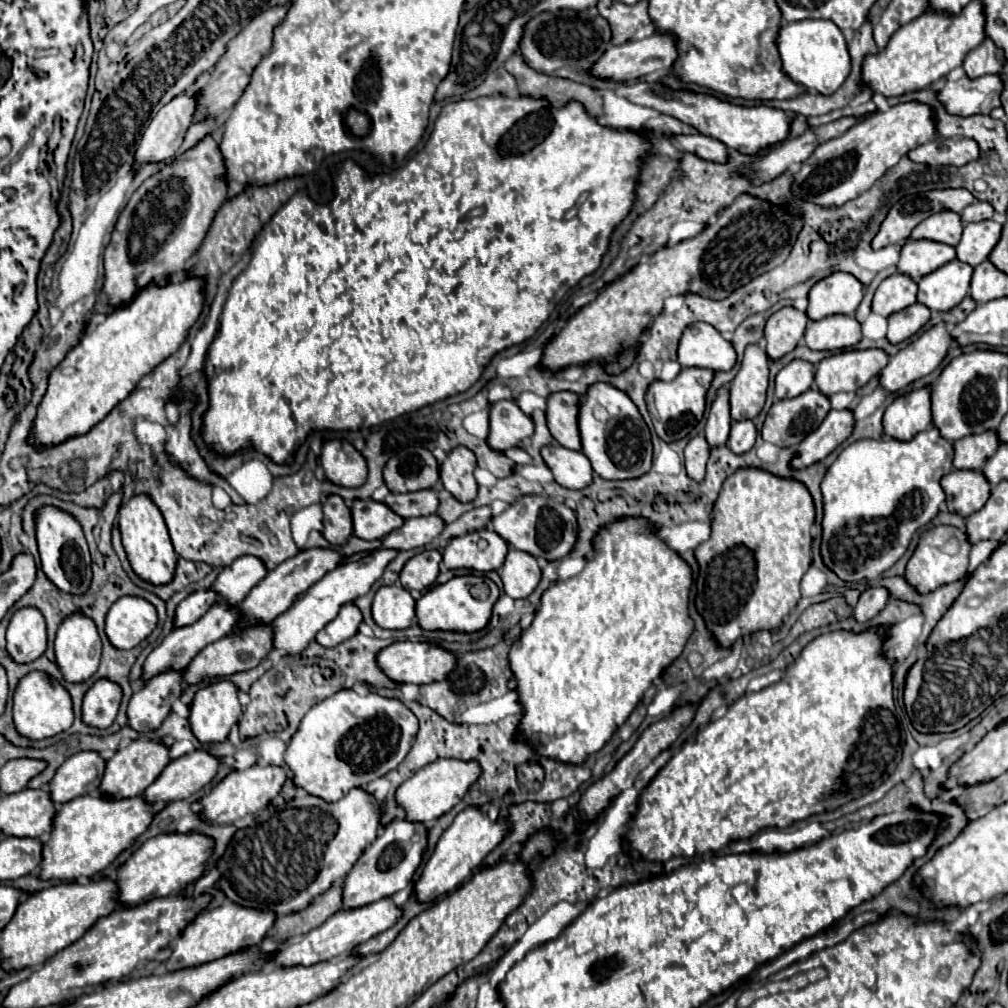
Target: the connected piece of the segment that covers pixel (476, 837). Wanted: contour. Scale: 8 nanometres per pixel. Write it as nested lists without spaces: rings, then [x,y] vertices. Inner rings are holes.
[[[477,805],[463,809],[455,817],[451,827],[441,835],[435,847],[435,853],[425,863],[421,877],[415,881],[415,893],[419,901],[429,901],[429,899],[435,899],[437,895],[457,889],[473,873],[473,869],[477,869],[483,863],[485,855],[489,855],[505,839],[509,829],[511,829],[511,821],[507,817],[491,821],[489,815],[481,811],[481,807]]]

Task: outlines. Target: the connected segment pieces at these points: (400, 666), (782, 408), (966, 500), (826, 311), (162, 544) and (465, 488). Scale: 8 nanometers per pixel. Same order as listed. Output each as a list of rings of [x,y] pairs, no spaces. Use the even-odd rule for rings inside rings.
[[[397,641],[385,647],[377,655],[379,667],[387,673],[397,683],[433,683],[433,681],[443,681],[449,677],[449,673],[455,671],[457,667],[457,655],[443,649],[439,643],[427,643],[427,641]]]
[[[817,387],[807,389],[805,393],[793,397],[793,399],[779,399],[771,405],[767,419],[763,423],[761,435],[765,441],[777,445],[777,447],[797,447],[809,433],[813,433],[821,421],[825,419],[825,415],[831,411],[831,403],[829,397],[823,395]]]
[[[953,469],[941,479],[941,487],[947,495],[947,509],[963,517],[979,511],[991,493],[987,477],[973,469]]]
[[[831,273],[829,277],[817,281],[809,291],[809,319],[817,321],[833,313],[855,313],[863,299],[863,289],[863,283],[851,273]]]
[[[133,495],[129,501],[121,503],[119,515],[117,515],[117,525],[123,537],[123,547],[127,551],[127,557],[139,577],[143,577],[149,583],[169,583],[175,571],[177,563],[177,553],[171,545],[163,515],[159,507],[151,501],[149,495]]]
[[[455,447],[439,467],[443,487],[459,501],[473,501],[473,497],[477,497],[477,483],[473,477],[475,465],[477,461],[467,447]]]

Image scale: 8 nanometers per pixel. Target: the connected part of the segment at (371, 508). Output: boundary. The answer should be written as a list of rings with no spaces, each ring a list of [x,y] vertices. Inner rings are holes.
[[[355,499],[351,505],[353,535],[361,539],[379,539],[403,525],[403,519],[385,503],[373,499]]]

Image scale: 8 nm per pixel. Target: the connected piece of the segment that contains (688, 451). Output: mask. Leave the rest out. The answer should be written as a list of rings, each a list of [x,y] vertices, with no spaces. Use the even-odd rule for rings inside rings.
[[[695,435],[687,443],[687,447],[685,447],[685,467],[687,467],[687,473],[689,473],[691,479],[703,481],[709,453],[711,453],[711,447],[705,441],[705,437],[701,437],[701,435]]]

